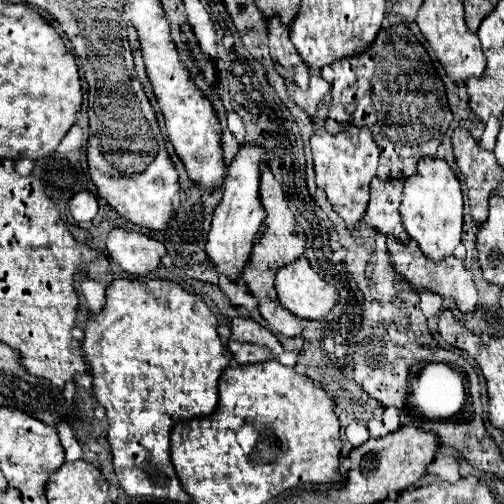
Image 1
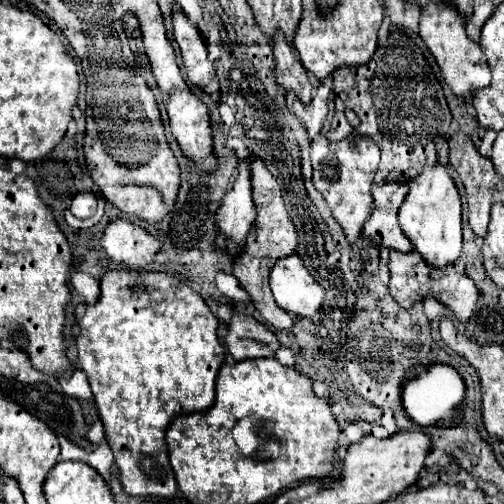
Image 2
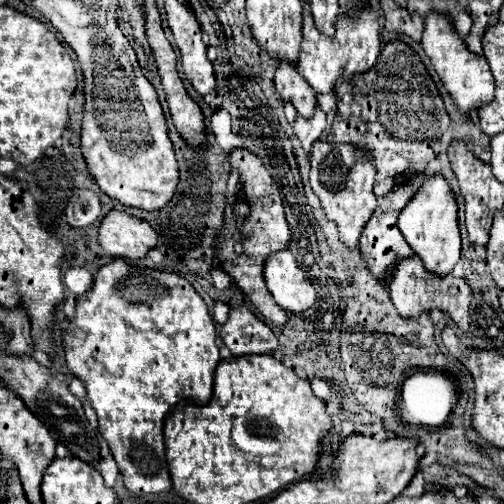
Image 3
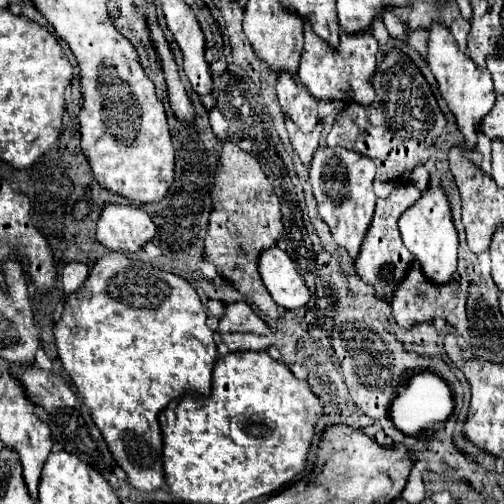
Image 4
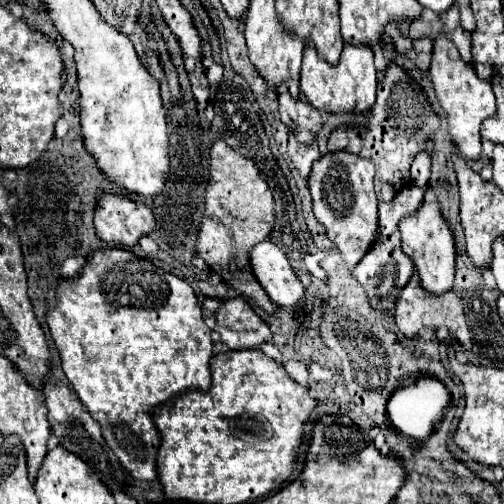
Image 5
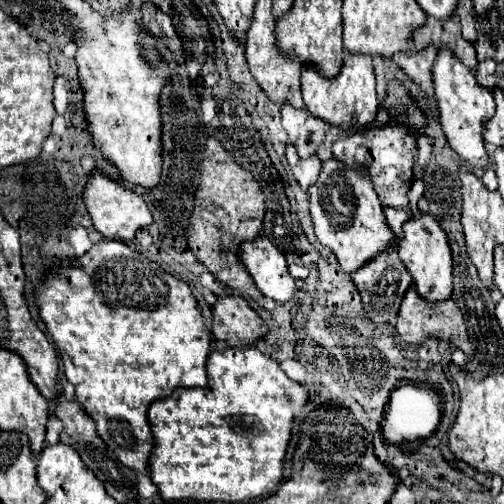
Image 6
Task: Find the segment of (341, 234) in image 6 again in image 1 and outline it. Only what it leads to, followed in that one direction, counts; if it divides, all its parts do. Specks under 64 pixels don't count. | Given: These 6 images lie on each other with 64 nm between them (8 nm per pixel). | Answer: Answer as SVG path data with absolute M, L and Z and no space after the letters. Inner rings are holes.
M346 124L336 136L330 136L328 132L316 132L310 140L310 146L314 154L316 184L324 188L328 200L344 218L348 228L356 226L364 218L370 180L376 176L378 146L372 140L372 132L368 132L368 128L358 128L356 124Z

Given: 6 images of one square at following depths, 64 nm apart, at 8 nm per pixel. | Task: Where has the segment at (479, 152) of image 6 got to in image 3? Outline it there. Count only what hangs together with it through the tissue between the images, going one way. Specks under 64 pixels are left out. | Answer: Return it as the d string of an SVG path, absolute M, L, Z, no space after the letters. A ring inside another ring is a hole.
M428 12L424 18L424 36L422 46L426 54L430 56L440 80L444 82L444 88L454 98L458 108L468 114L472 108L478 108L482 102L492 100L494 94L494 78L488 68L488 62L484 56L474 54L466 48L466 42L456 36L456 28L452 28L452 20L448 20L446 14L440 12Z

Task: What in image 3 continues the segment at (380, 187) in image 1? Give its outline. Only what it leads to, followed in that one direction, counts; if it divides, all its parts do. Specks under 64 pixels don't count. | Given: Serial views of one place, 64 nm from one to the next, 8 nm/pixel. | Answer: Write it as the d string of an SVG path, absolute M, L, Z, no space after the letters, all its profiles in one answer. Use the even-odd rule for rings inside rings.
M400 184L396 188L392 188L392 192L384 194L378 198L378 208L374 212L374 216L368 220L368 224L364 226L364 232L360 236L360 250L368 262L368 268L370 272L376 276L376 278L388 278L388 272L394 268L394 260L398 258L404 258L404 256L412 256L412 248L408 248L402 232L398 230L398 214L400 210L406 206L406 202L412 198L412 194L416 192L416 188L412 184Z

